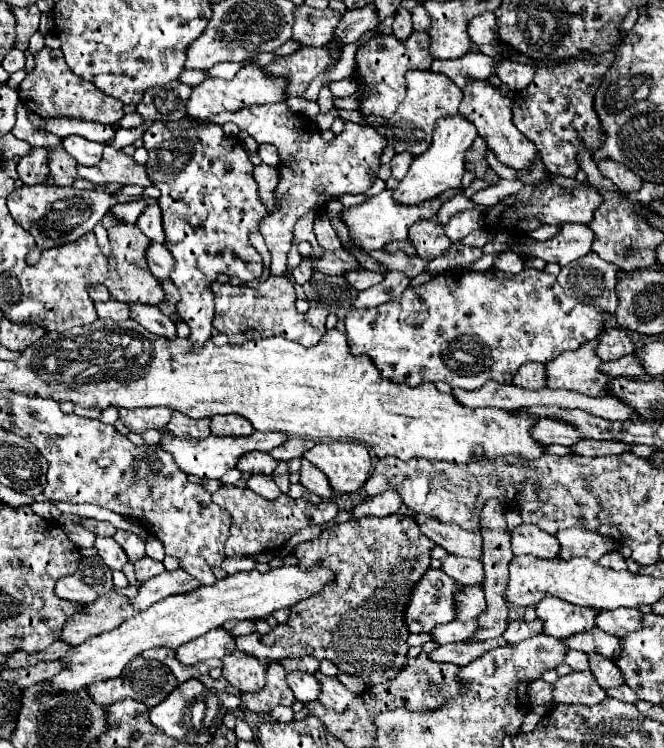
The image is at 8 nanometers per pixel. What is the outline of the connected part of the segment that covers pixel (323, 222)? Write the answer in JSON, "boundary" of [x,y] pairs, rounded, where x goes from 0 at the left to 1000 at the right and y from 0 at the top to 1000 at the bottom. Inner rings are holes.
{"boundary":[[[477,285],[471,298],[471,309],[477,325],[489,336],[505,336],[505,333],[514,330],[514,320],[505,311],[505,306],[502,306],[492,285]]]}

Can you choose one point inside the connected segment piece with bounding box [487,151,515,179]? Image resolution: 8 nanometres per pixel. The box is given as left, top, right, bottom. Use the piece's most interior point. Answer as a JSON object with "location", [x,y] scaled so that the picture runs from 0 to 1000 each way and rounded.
{"location":[759,230]}

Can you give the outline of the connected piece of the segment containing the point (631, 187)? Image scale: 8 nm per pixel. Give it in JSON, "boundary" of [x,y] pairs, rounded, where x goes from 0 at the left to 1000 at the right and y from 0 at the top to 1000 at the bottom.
{"boundary":[[[905,213],[902,215],[902,229],[923,242],[923,247],[932,253],[932,255],[962,255],[962,250],[968,247],[968,242],[953,231],[947,229],[941,221],[935,218],[926,218],[920,213]]]}

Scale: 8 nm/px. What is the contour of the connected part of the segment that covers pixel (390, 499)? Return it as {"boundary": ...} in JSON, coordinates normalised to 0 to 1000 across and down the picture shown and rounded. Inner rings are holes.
{"boundary":[[[580,656],[571,659],[565,664],[553,664],[547,672],[535,675],[529,689],[532,694],[544,694],[544,691],[583,691],[589,686],[598,686],[598,680],[604,678],[604,667],[595,656]]]}

